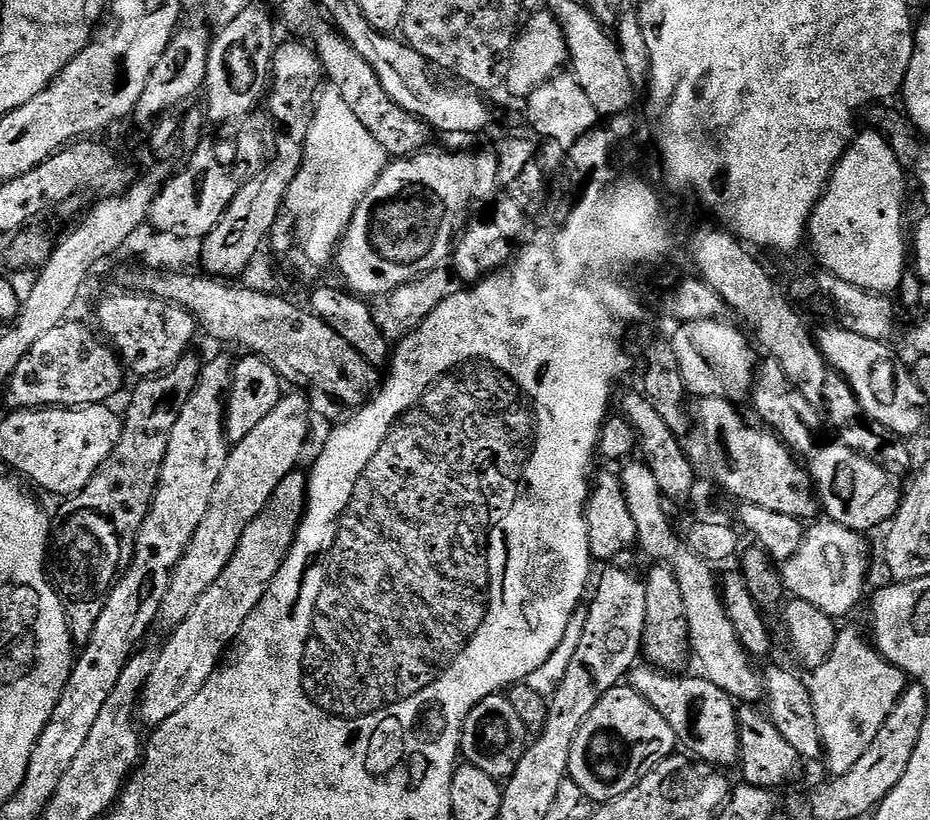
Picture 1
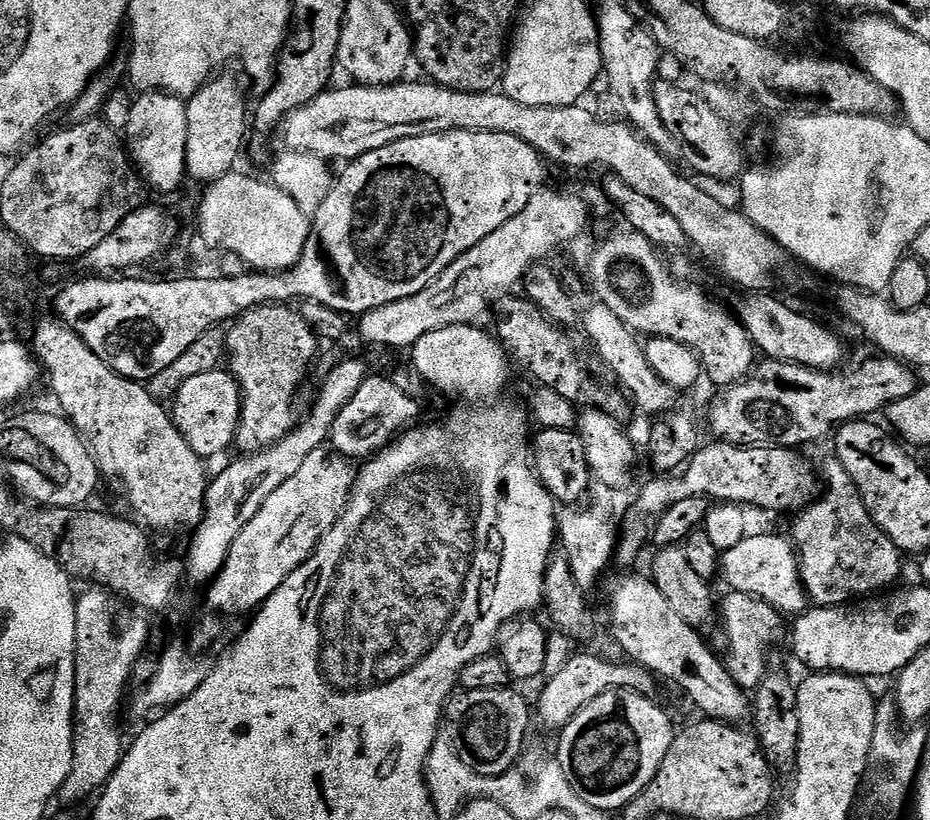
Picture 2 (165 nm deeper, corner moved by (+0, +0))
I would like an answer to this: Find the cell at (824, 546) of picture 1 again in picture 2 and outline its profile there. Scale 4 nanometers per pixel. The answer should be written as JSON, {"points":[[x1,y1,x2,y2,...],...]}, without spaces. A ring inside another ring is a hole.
{"points":[[748,534,744,540,728,549,719,557,718,572,724,575,727,586,733,592,756,596,762,602,774,606,774,610,788,618,804,615,810,601,800,581,800,562,796,549,785,535,753,536]]}

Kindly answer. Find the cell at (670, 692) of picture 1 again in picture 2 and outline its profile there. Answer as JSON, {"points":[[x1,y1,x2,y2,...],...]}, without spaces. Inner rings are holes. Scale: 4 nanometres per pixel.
{"points":[[572,654,562,670,553,676,547,677,543,682,544,689,540,692,536,704,534,700,534,724,544,732,559,733,565,728,574,714,582,710,594,698,598,698,607,692,623,690,626,692,639,692,641,694,652,694,658,685,657,677,653,676,646,668,641,668,635,662,623,662,614,664,608,660,602,660,598,656,578,656]]}

